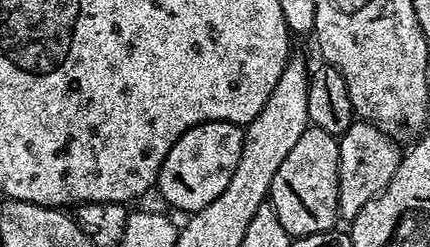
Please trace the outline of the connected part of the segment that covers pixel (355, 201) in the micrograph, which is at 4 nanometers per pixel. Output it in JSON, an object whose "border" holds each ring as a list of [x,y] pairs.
{"border":[[[355,120],[338,138],[338,216],[352,220],[392,180],[403,151],[391,135],[370,122]]]}

